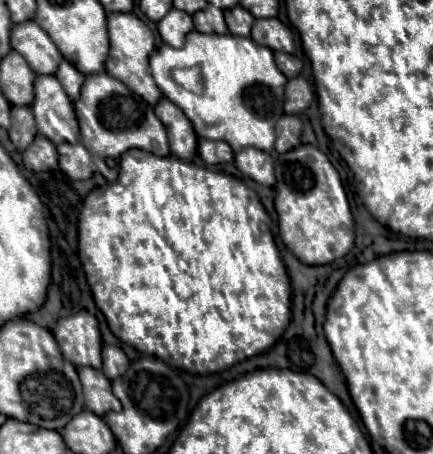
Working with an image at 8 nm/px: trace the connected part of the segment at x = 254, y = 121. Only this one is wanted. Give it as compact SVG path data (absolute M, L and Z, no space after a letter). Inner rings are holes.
M193 31L181 49L173 49L171 45L159 47L157 53L153 53L149 65L163 95L183 109L189 121L193 121L195 133L199 137L225 141L235 153L245 147L273 151L275 125L283 115L283 91L287 79L277 69L271 49L261 49L261 45L249 37L233 37L229 33L221 37L217 33L205 35ZM195 65L201 67L201 95L183 89L171 77L173 69L189 69Z

